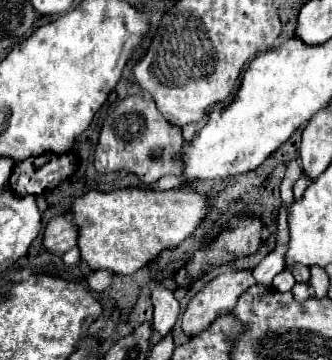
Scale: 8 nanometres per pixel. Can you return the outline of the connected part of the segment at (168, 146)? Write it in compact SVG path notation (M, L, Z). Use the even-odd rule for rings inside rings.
M127 97L123 99L103 121L99 143L95 149L95 159L93 165L99 173L113 173L113 171L129 171L137 175L143 183L151 185L163 175L177 175L181 173L181 165L173 161L173 153L181 149L183 145L181 129L171 125L155 107L153 99L143 99L143 97ZM149 149L165 149L165 157L161 161L149 161Z

